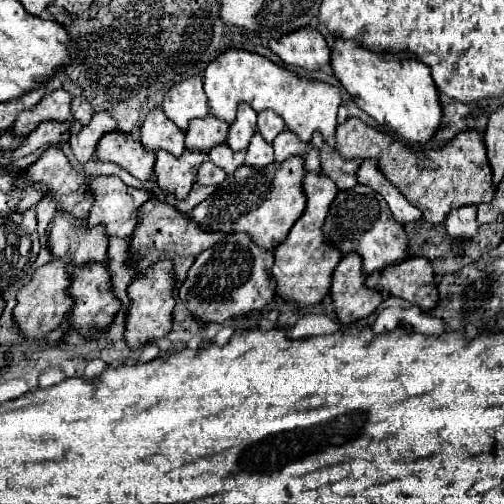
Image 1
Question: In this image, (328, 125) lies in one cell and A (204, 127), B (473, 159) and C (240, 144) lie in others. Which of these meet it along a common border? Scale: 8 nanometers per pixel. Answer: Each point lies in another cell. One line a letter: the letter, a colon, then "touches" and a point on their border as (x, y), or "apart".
A: touches (219, 118)
B: touches (335, 132)
C: touches (248, 106)

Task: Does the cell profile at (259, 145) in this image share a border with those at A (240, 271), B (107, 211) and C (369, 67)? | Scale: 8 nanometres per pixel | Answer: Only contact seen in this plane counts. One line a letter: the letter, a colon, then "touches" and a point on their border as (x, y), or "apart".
A: apart
B: apart
C: apart

